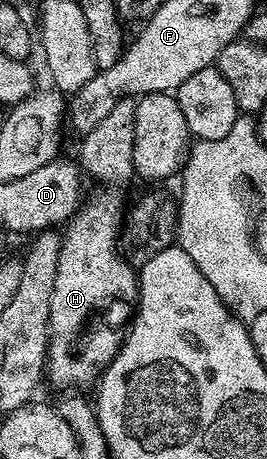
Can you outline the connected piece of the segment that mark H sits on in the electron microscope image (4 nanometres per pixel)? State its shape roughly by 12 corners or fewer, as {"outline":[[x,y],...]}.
{"outline":[[136,98],[82,134],[107,185],[66,222],[46,376],[94,386],[123,343],[139,279],[121,252],[136,176]]}

